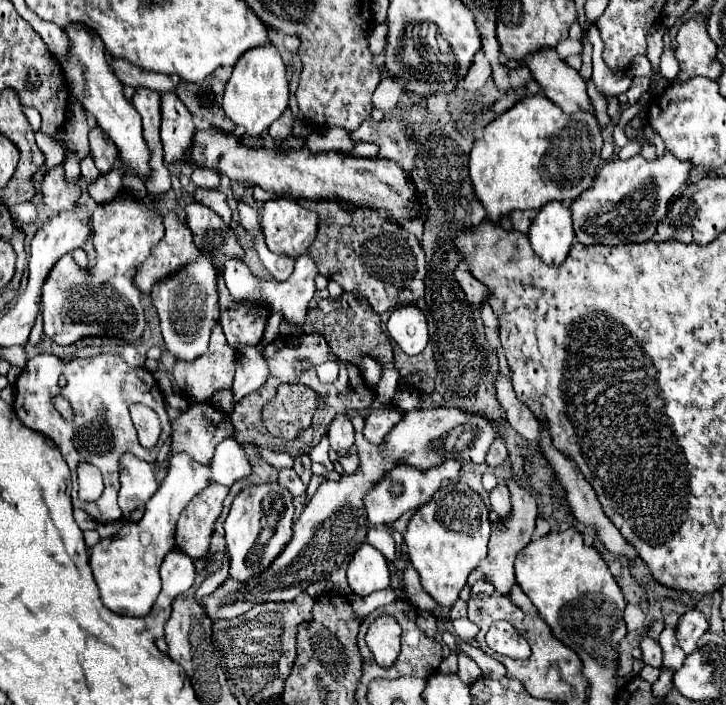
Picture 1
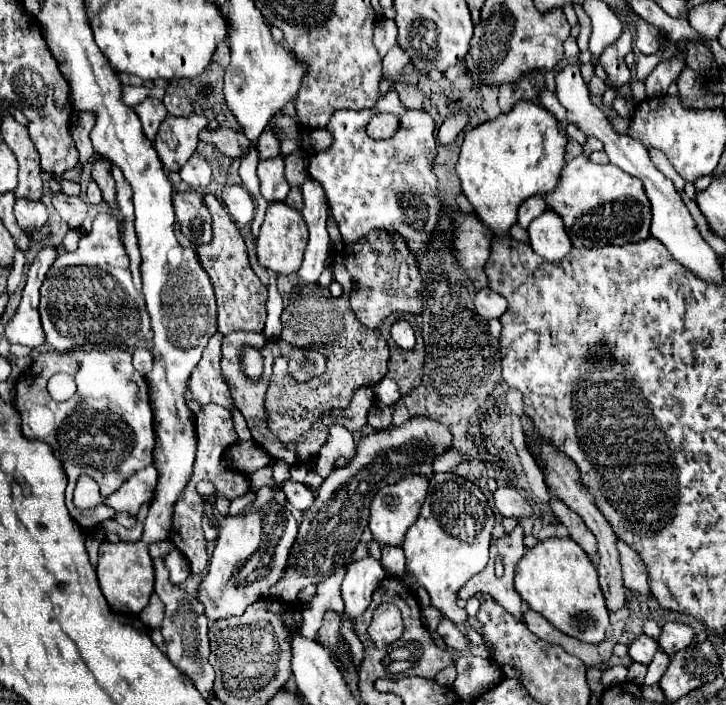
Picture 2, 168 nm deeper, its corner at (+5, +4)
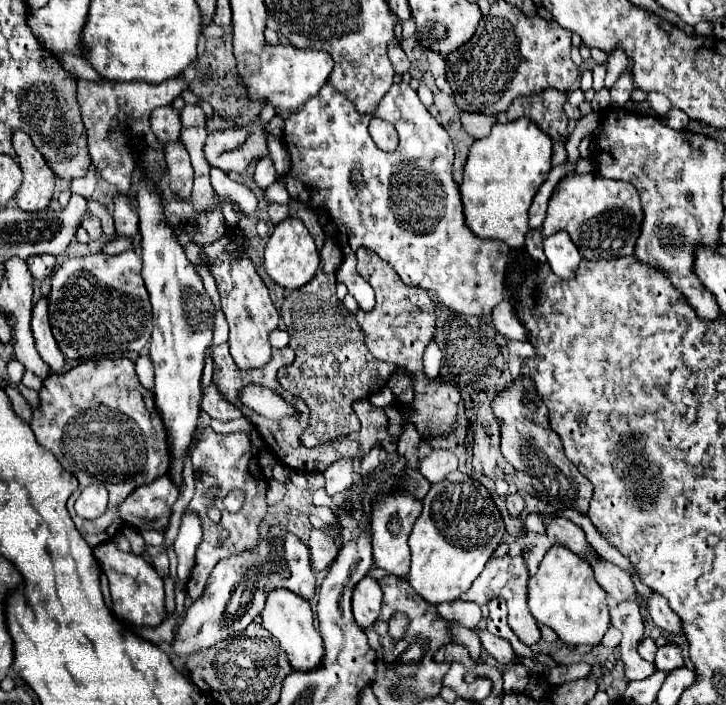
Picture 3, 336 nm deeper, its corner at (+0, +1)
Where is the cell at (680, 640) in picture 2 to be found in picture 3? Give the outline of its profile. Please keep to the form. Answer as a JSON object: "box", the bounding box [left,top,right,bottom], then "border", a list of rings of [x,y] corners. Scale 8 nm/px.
{"box":[655,644,683,672],"border":[[[665,644],[663,648],[657,650],[657,656],[655,656],[655,668],[661,670],[661,672],[671,672],[675,668],[681,668],[683,666],[683,654],[681,654],[681,648],[675,646],[675,644]]]}

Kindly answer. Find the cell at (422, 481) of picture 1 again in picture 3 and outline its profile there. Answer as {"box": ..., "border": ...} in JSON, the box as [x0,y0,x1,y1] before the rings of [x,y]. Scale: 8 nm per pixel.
{"box":[373,492,423,578],"border":[[[395,492],[383,498],[377,506],[373,506],[373,560],[377,568],[383,568],[385,572],[405,578],[409,574],[409,546],[407,538],[411,534],[411,528],[415,520],[419,518],[423,506],[421,502],[411,496],[409,492]]]}

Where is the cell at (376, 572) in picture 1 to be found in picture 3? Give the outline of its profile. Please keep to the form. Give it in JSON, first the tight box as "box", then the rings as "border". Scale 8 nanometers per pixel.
{"box":[353,576,381,628],"border":[[[365,576],[355,592],[353,592],[353,616],[357,620],[357,624],[361,628],[369,628],[373,626],[373,622],[377,622],[379,618],[379,610],[381,610],[381,590],[379,590],[379,584]]]}

